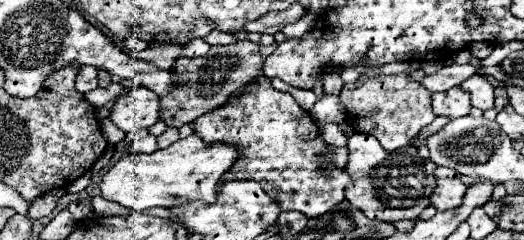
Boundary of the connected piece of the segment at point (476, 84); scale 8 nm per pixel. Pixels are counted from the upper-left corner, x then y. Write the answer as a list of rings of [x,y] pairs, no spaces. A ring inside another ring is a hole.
[[[473,74],[471,78],[467,78],[461,88],[469,90],[471,92],[471,100],[473,100],[473,106],[479,108],[479,110],[489,110],[495,106],[495,96],[493,96],[493,86],[487,82],[485,76],[479,76],[479,74]]]

